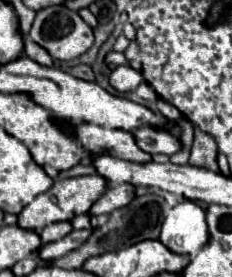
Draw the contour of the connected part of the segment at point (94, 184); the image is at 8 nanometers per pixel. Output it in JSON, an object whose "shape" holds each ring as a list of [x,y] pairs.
{"shape":[[[84,175],[84,177],[74,177],[74,179],[56,179],[52,189],[38,195],[28,207],[22,209],[22,213],[18,215],[18,227],[40,233],[48,223],[72,221],[76,215],[88,213],[92,203],[104,193],[104,189],[106,189],[106,181],[100,175]]]}

